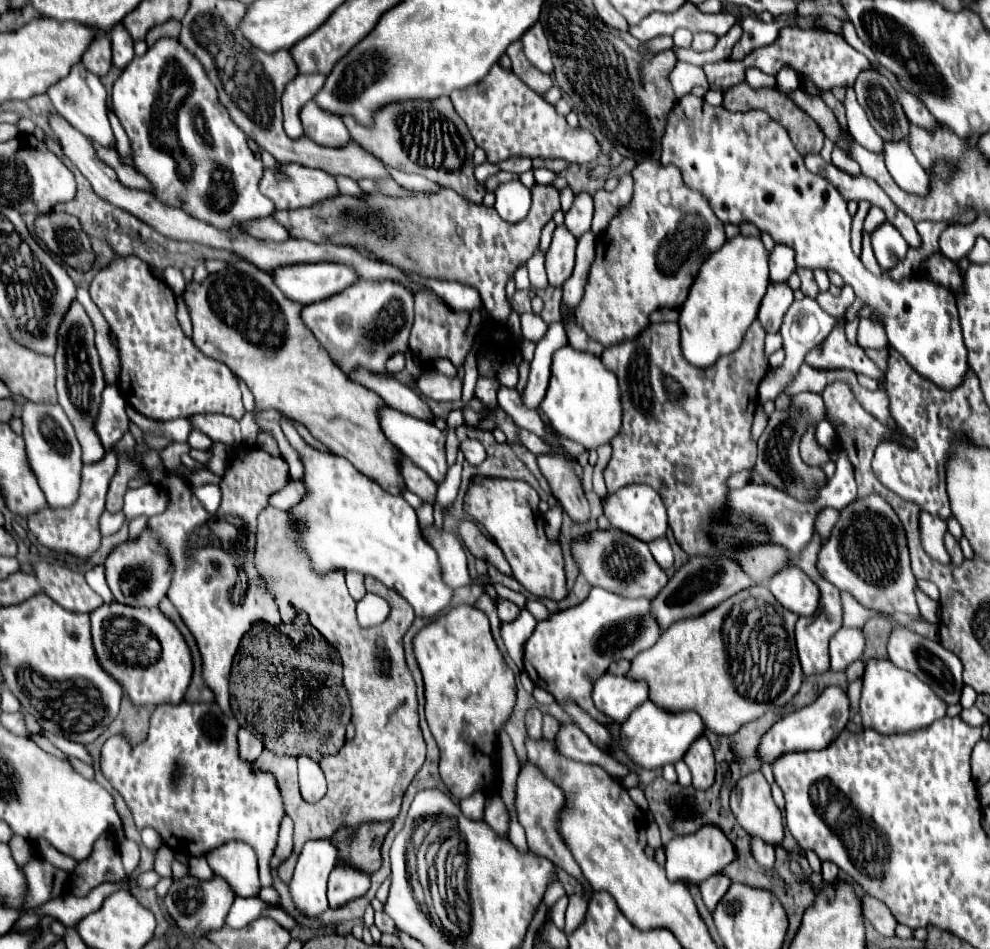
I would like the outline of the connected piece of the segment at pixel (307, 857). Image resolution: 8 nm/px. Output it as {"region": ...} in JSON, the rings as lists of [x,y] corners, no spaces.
{"region":[[[314,839],[308,841],[296,863],[294,877],[290,881],[290,891],[294,903],[308,915],[318,915],[320,907],[328,909],[326,883],[330,871],[338,863],[338,847],[332,839]]]}

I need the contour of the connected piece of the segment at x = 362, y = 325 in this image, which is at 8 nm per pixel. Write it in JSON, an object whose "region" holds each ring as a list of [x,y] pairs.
{"region":[[[358,281],[330,299],[306,305],[302,321],[334,357],[334,363],[346,373],[346,367],[362,365],[368,371],[384,373],[386,361],[394,353],[404,353],[414,321],[414,295],[398,281]]]}

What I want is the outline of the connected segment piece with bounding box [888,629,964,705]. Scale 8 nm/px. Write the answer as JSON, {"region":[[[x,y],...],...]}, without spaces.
{"region":[[[894,629],[890,633],[890,641],[888,641],[888,655],[890,661],[900,667],[906,669],[910,673],[914,673],[920,681],[928,683],[928,687],[948,705],[956,705],[960,701],[960,693],[964,687],[962,681],[962,663],[956,655],[952,655],[952,651],[946,651],[944,647],[940,647],[938,641],[932,639],[922,639],[920,635],[914,635],[906,629]]]}

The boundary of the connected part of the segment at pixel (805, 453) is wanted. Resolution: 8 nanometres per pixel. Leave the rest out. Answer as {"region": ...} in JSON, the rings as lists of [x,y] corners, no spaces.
{"region":[[[812,427],[804,437],[802,437],[802,443],[800,443],[800,455],[802,455],[802,461],[808,463],[810,467],[820,467],[822,463],[830,461],[826,459],[826,449],[820,447],[816,441],[814,441],[814,429]]]}

